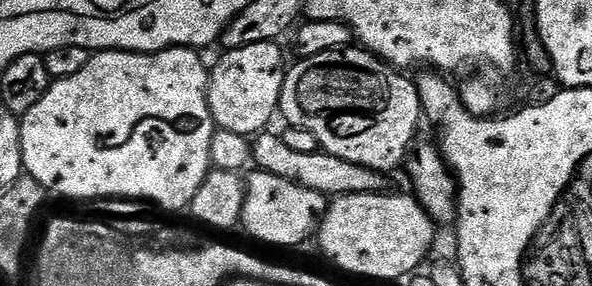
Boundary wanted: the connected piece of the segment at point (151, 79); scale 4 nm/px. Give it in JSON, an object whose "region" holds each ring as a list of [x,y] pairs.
{"region":[[[186,47],[177,49],[163,49],[159,53],[124,53],[122,51],[99,51],[92,56],[89,63],[85,63],[85,67],[81,67],[81,71],[77,71],[77,75],[73,75],[69,79],[61,79],[60,81],[52,80],[51,86],[45,91],[45,95],[35,104],[30,111],[24,115],[19,122],[19,134],[21,135],[21,155],[23,156],[23,168],[26,176],[37,179],[37,183],[41,183],[41,187],[45,187],[48,194],[59,197],[68,197],[71,201],[95,201],[98,197],[132,197],[135,201],[152,201],[155,205],[160,205],[163,209],[183,209],[186,210],[190,206],[193,195],[197,195],[197,187],[201,187],[201,183],[205,183],[208,173],[211,172],[211,156],[209,155],[209,143],[213,139],[216,131],[215,120],[211,117],[211,109],[207,105],[207,82],[209,80],[208,66],[203,66],[203,61],[198,52]]]}

